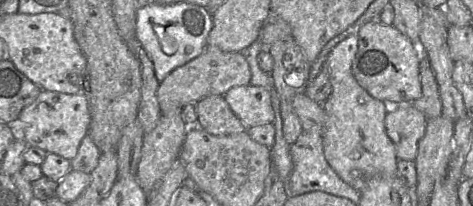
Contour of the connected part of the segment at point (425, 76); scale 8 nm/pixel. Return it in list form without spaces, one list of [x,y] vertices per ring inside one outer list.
[[[421,51],[420,79],[422,96],[412,102],[412,105],[423,112],[428,119],[442,115],[442,102],[439,95],[439,86],[430,63],[424,59]]]

